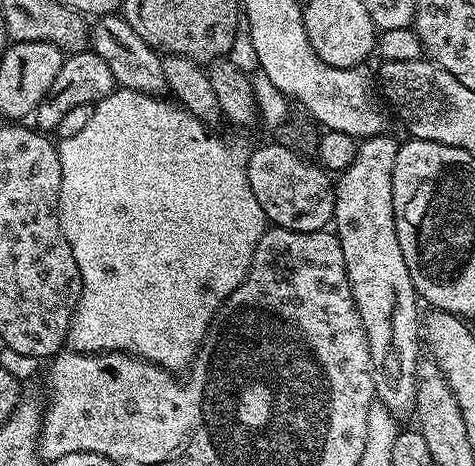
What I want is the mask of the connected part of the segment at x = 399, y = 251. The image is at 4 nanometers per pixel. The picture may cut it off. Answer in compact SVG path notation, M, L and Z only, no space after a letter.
M389 132L376 134L375 137L366 138L358 145L355 160L351 160L349 167L340 171L339 177L336 179L335 189L337 195L335 196L335 212L333 213L333 217L335 219L335 233L339 244L343 248L343 264L345 265L345 275L351 288L351 296L357 305L359 320L363 320L363 332L367 332L367 344L371 352L373 393L376 401L382 402L387 409L393 411L394 415L401 416L404 410L407 410L407 412L413 410L415 392L417 391L417 368L419 365L419 357L417 358L417 342L419 346L419 314L417 318L417 302L419 303L419 295L417 289L413 287L411 272L407 272L407 260L403 260L403 248L399 248L399 236L395 232L395 216L393 215L393 169L395 168L395 156L397 155L399 142L398 139L393 139L391 134Z

